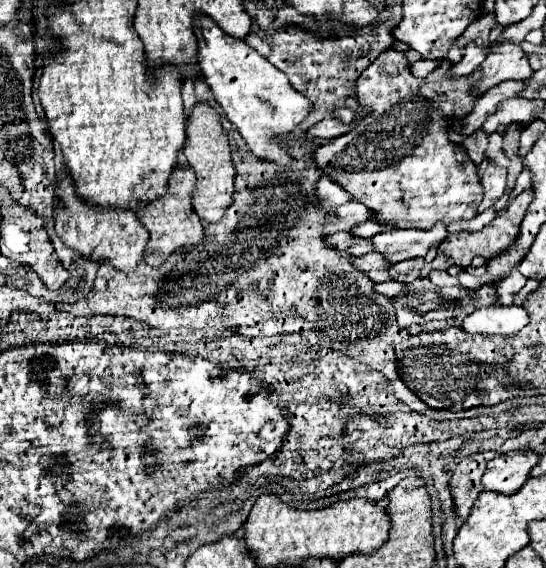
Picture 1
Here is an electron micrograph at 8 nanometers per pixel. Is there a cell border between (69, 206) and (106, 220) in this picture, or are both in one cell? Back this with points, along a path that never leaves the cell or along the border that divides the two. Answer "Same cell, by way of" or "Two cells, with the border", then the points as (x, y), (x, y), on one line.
Same cell, by way of (88, 213)

